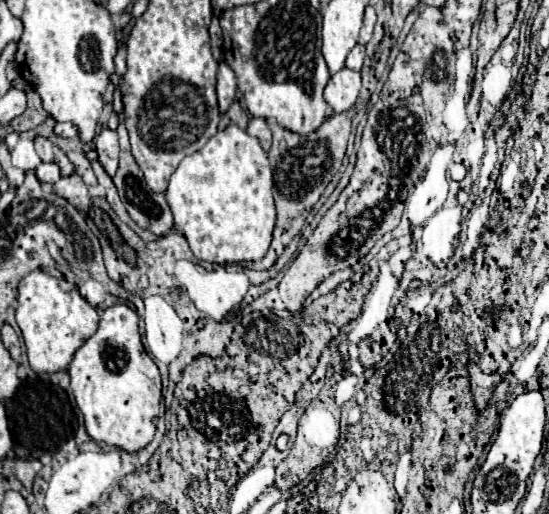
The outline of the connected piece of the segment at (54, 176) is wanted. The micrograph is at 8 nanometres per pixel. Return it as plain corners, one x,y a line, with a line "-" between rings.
40,164
36,168
36,176
42,184
56,184
60,180
60,168
56,164

